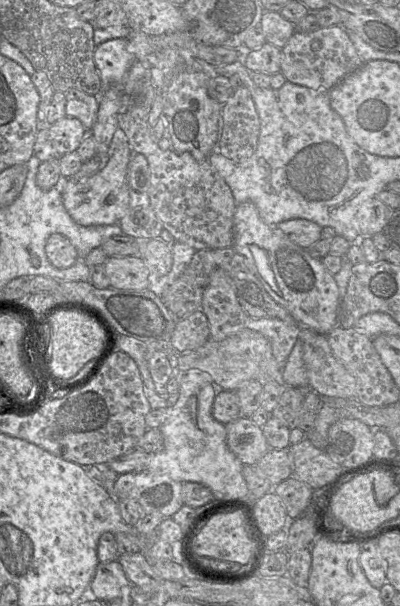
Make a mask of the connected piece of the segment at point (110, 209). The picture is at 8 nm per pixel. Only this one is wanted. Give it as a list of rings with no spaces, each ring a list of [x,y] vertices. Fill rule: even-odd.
[[[118,128],[109,148],[107,161],[96,174],[80,181],[62,177],[63,204],[77,224],[82,226],[118,224],[126,214],[130,204],[127,167],[133,153],[124,132]]]

